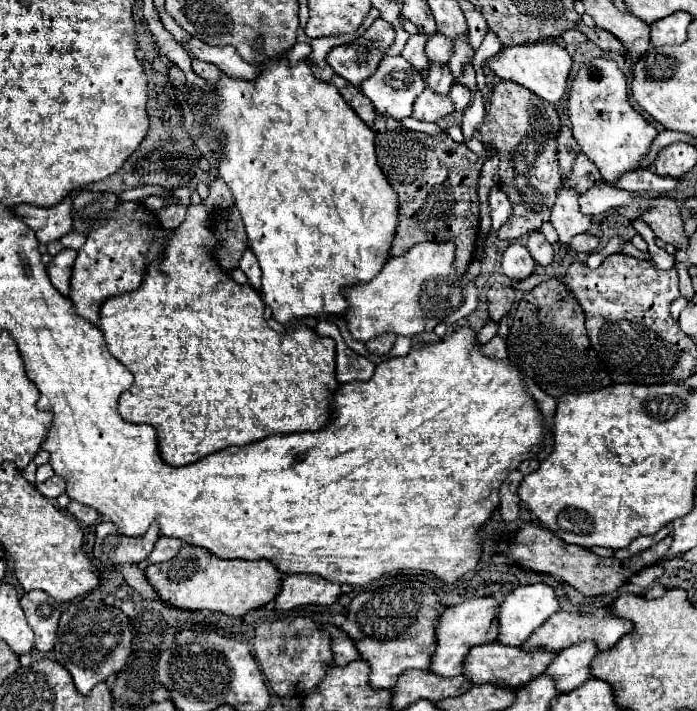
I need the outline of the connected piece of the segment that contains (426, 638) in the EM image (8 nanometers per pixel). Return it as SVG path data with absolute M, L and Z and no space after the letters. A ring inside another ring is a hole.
M402 581L360 593L348 607L346 623L340 627L344 633L334 625L322 625L332 639L332 661L334 665L342 667L356 661L360 653L360 659L370 663L370 687L392 689L402 671L428 669L430 653L434 651L436 643L434 623L438 621L442 609L444 607L440 605L438 595L420 581Z

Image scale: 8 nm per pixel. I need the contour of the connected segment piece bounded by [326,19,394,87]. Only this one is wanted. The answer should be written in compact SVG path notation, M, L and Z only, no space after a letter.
M376 19L360 39L334 47L326 55L326 63L334 69L336 75L358 87L362 79L368 79L376 71L392 41L394 27L384 19Z

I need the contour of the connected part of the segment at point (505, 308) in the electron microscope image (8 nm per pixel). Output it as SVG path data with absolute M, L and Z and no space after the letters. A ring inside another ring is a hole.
M494 285L488 289L488 313L492 321L500 321L512 307L514 307L516 295L512 287L500 287Z

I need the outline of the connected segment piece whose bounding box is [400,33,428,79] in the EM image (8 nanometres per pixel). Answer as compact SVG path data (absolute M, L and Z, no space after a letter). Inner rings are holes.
M412 35L406 43L406 47L402 49L402 57L420 71L420 75L426 79L426 69L428 69L428 57L424 53L424 45L426 45L426 35Z

